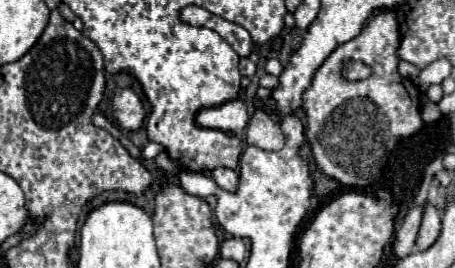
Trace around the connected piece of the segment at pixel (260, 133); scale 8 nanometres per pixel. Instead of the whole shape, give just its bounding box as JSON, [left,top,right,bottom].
[246,111,285,151]

